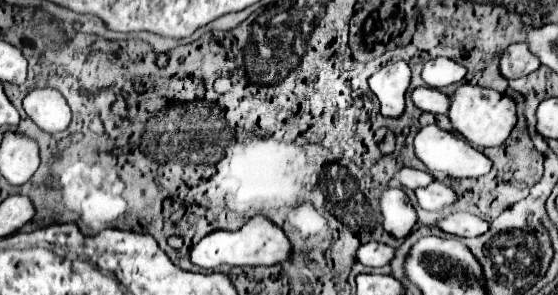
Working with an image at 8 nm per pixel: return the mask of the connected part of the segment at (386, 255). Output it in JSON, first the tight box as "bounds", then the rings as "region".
{"bounds":[356,242,394,266],"region":[[[380,242],[362,244],[356,252],[356,260],[364,266],[384,266],[392,260],[392,256],[394,256],[394,248]]]}

